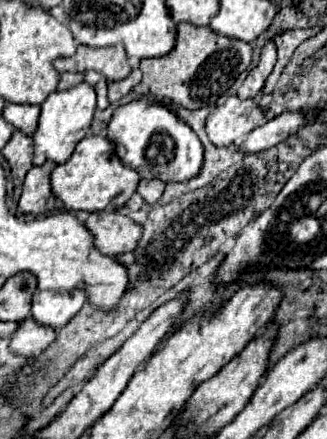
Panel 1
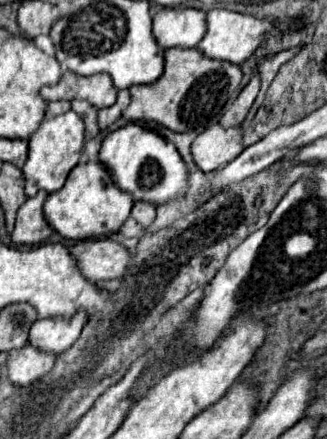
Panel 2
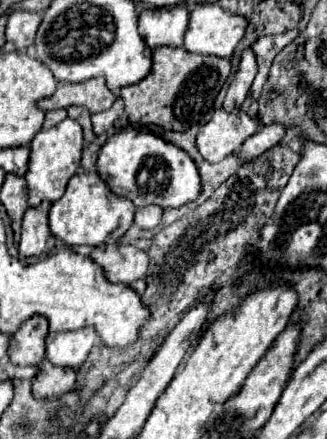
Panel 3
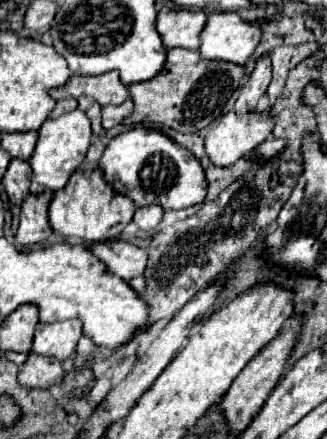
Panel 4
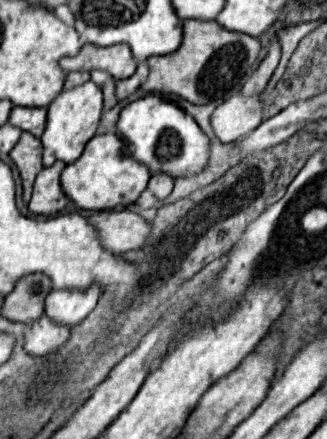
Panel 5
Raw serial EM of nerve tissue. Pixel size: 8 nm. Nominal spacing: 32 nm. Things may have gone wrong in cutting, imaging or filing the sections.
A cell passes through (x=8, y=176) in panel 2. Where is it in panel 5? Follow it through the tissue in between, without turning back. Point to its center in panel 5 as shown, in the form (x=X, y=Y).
(x=28, y=155)

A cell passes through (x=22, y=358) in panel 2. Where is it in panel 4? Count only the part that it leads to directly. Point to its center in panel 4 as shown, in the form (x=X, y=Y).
(x=38, y=373)

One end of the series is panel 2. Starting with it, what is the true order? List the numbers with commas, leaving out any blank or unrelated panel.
2, 5, 1, 3, 4

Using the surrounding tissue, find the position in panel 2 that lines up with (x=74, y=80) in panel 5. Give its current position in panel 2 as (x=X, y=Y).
(x=55, y=110)

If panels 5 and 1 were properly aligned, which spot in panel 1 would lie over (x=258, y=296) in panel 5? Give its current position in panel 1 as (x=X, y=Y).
(x=244, y=302)

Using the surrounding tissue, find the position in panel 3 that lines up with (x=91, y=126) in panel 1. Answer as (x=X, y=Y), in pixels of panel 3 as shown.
(x=82, y=160)

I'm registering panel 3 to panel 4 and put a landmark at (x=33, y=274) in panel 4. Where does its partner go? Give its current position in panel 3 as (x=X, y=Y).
(x=39, y=287)

